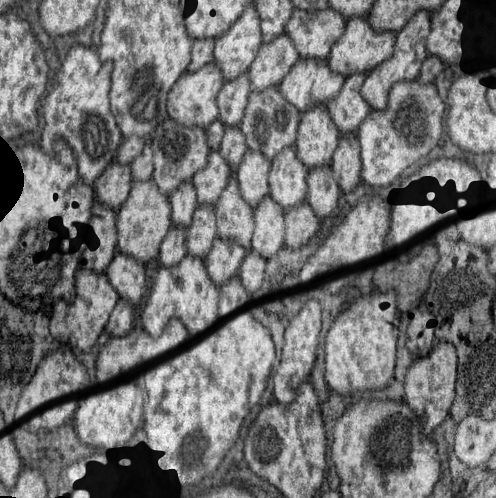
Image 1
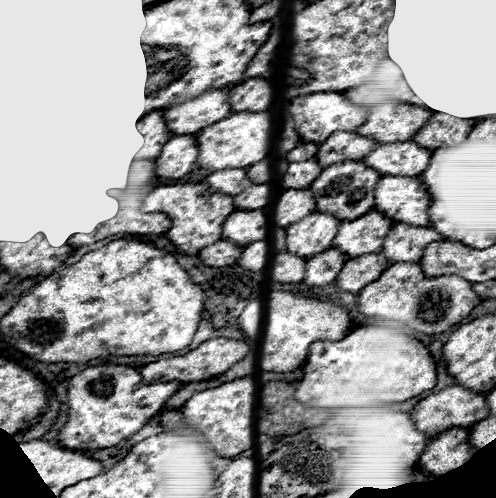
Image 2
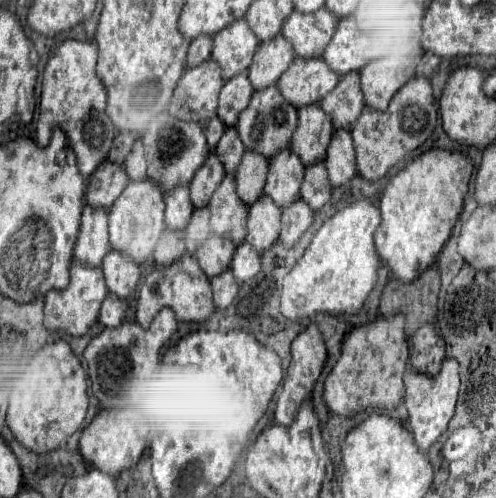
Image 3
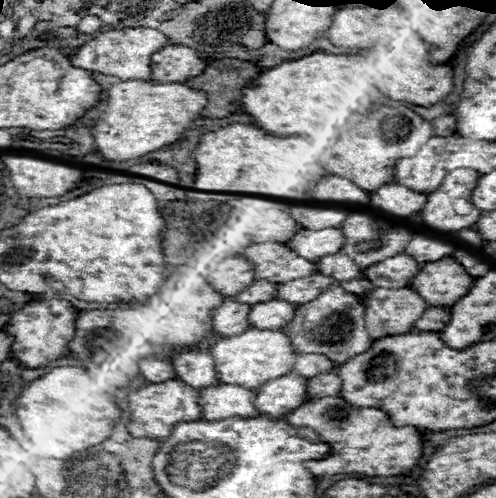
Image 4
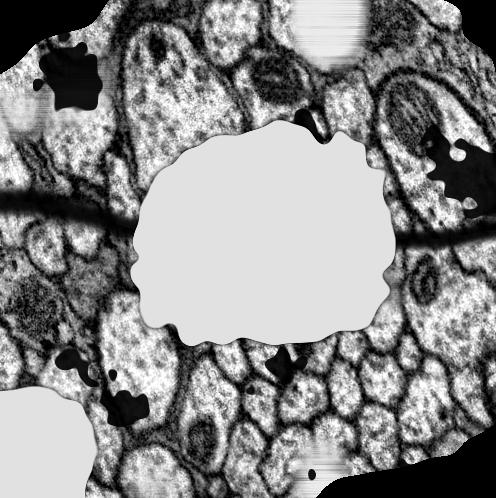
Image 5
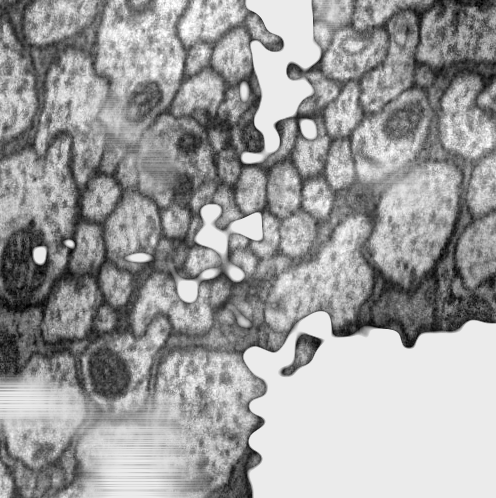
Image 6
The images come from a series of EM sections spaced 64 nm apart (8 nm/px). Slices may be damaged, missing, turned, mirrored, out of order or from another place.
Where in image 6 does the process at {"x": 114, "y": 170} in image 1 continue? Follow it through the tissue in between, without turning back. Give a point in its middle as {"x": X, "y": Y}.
{"x": 99, "y": 200}

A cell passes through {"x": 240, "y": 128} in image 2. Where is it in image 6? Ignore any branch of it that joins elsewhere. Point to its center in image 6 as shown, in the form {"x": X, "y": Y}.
{"x": 132, "y": 235}

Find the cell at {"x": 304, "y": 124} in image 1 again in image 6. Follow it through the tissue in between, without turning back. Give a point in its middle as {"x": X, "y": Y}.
{"x": 311, "y": 152}

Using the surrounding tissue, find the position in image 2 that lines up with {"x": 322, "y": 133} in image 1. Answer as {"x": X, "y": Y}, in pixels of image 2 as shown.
{"x": 373, "y": 235}

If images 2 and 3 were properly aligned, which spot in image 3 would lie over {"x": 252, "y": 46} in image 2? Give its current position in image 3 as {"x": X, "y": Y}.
{"x": 65, "y": 156}

